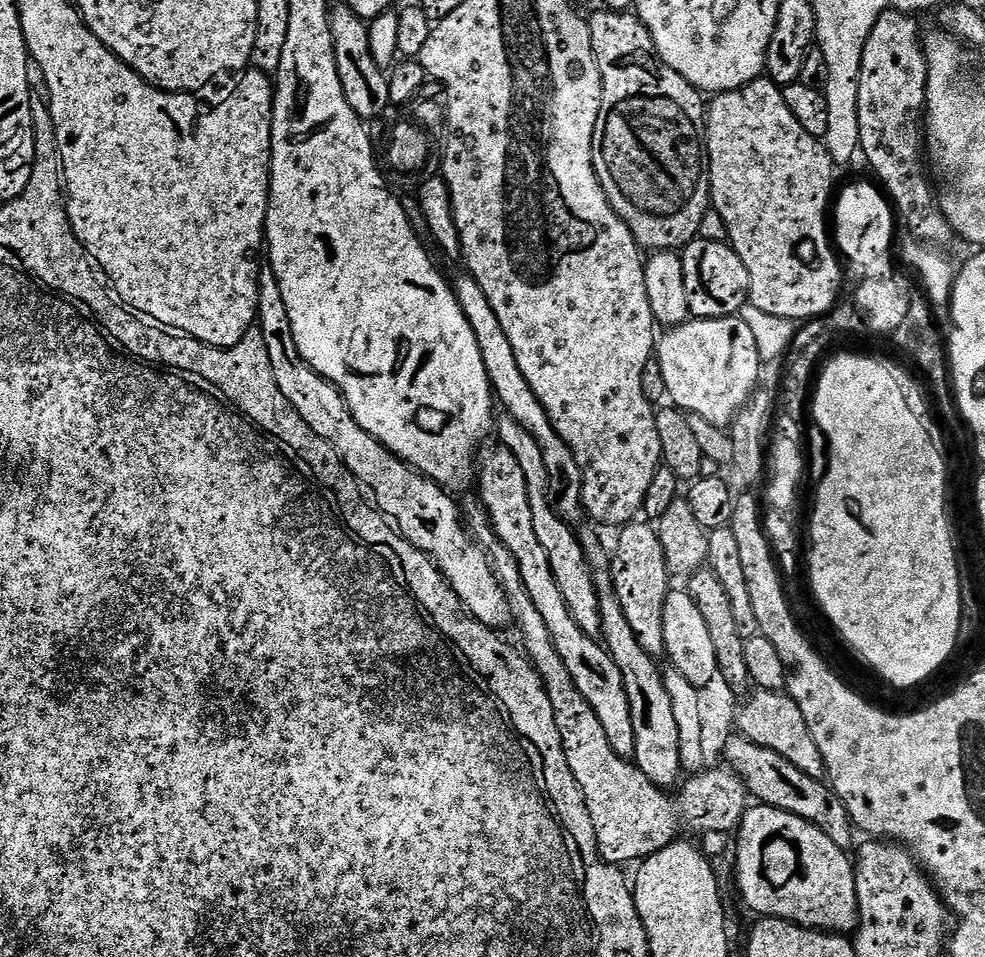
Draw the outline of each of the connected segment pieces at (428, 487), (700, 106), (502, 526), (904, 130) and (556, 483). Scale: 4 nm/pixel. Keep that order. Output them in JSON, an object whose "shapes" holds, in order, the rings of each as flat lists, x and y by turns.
{"shapes":[[[268,266,260,270,256,318,266,342,266,354,270,354,274,382,278,382,278,390,286,394,286,402,294,406,302,422,336,451,340,461,369,493,372,491,376,495,375,507,391,521,396,531,433,560,454,594,468,609,469,616,493,630,509,627,513,621,508,596,494,574,487,552,472,539,462,519,462,508,460,512,459,506,452,501,455,499,440,485,399,460,378,442,378,438,366,434,366,430,358,426,354,414,350,414,343,394,301,358,298,346,294,346,294,330,290,330,290,314,286,314,282,290]],[[599,10,590,16,588,25,590,26,590,38,592,39,592,49,596,55,596,65,602,78,602,106,598,110,598,122,594,130,594,142,592,143,592,161,598,182,606,194,608,204,618,214,622,222,634,234,637,244,644,250,680,250,691,240,697,239,702,226,702,218,710,210,710,185,708,183,708,149,706,147,706,100,701,93,697,92,695,86,686,82,678,70,670,70,666,62,662,62,656,55,656,47,650,38,650,30,640,21,640,17,631,11,613,12,611,10]],[[492,443,481,447,478,453,478,488,480,484,481,496,479,499,488,511,492,529,510,550,510,554,518,558,522,582,526,582,526,590,530,592,534,606,542,614,542,622,546,622,546,630,550,630,550,638,554,638,554,646,558,654,562,654,562,662,566,662,570,678,574,678,574,672,580,674,580,670,584,668,584,686,578,686,578,690,582,690,582,698,586,698,594,714,598,714,598,722,602,722,602,730,606,730,606,739,610,741,610,746,614,746,619,756,632,758,634,718,630,718,630,702,626,698,626,686,622,682,622,670,614,666,614,658,610,658,603,643,578,630,578,622,570,618,570,610,566,610,566,601,562,599,562,590,558,590,554,582,550,558,546,558,546,550,542,550,542,545,538,543,538,537,534,534,534,518,530,514,526,474,522,474,518,458,514,458,514,454,510,454,510,450,506,450,504,444]],[[889,10,883,12,874,22,874,30,870,30,870,38,866,38,866,46,862,50,862,66,858,74,858,130,860,131,860,152,868,159,870,167,876,171,875,179,882,185,889,201,894,205,899,219,908,223,915,239,927,242,932,246,941,246,954,233,948,220,938,207,934,188,928,185,924,177,922,160,922,113,926,108,926,86,928,85,928,59,924,56,922,32,916,25,915,15]],[[470,274,453,279,453,292,456,301,462,306,463,313,466,314,467,321,470,322,471,329,474,330,475,338,478,339,478,346,482,353,483,365,486,366,487,378,491,382,493,393,497,401,505,407,505,413,512,416,520,425,538,442,539,449,545,459,548,476,549,496,554,501,556,513,564,520,564,500,568,500,568,492,576,488,576,504,583,500,584,480,581,478,581,468,574,458,573,451,566,446,566,442,553,429,553,424,545,412,545,408,538,402,537,395,530,389,525,376,518,367,517,359,514,355,514,348,510,345,509,338,498,321,498,316,494,314,493,307,490,306,489,299,478,286,477,280]]]}

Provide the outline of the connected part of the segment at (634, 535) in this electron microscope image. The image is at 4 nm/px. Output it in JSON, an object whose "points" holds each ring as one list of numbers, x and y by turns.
{"points":[[633,522,619,529,620,541,616,552,610,556,610,572,622,614,630,622,630,630,642,642,642,650,654,658,665,655,664,651,664,607,670,591,668,559,662,550,659,531,651,523]]}

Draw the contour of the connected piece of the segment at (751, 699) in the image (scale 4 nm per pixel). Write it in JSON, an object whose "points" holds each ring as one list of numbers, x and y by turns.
{"points":[[763,690,753,691,744,701,738,712,739,735,766,750,774,750,774,754,782,754,782,758,786,758,786,762,794,762,794,766,798,766,802,774,810,774,810,778,815,780,825,779,824,759,817,744,814,743,814,738,810,738,810,726,806,726,806,718,802,718,802,710,798,702,794,702,792,697,783,691,766,692]]}

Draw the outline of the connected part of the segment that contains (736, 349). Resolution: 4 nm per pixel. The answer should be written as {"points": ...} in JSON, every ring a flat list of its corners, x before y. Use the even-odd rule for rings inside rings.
{"points":[[739,315,723,316,717,320,692,318,686,324,665,331,657,341,656,359,662,366,663,381,666,383,667,397,671,403,685,413,702,416,714,427,723,430,729,427,730,421,739,410,748,404,757,389,762,367,758,345,754,343,754,334]]}

